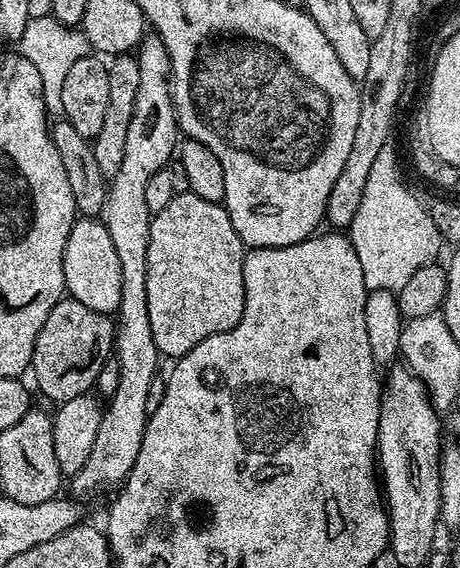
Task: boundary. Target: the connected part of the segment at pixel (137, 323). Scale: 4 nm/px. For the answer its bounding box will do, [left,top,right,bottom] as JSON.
[68,35,180,499]

